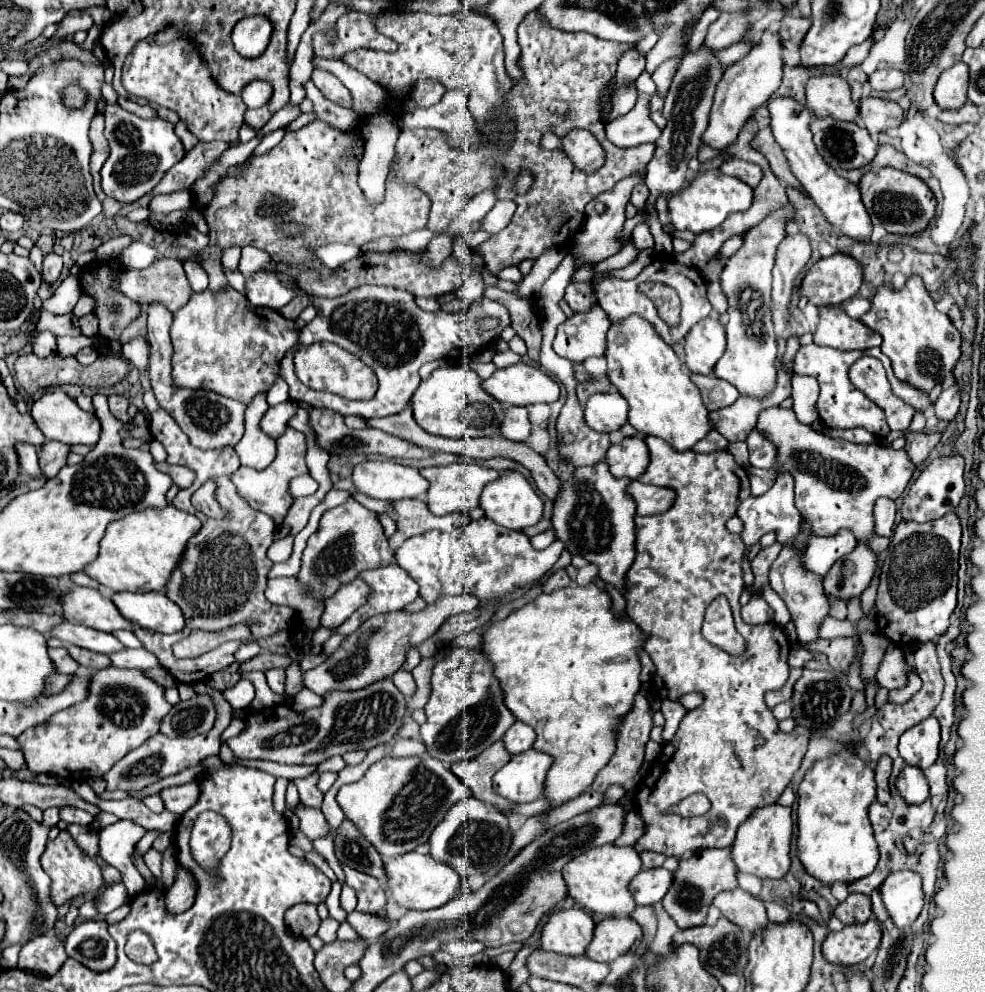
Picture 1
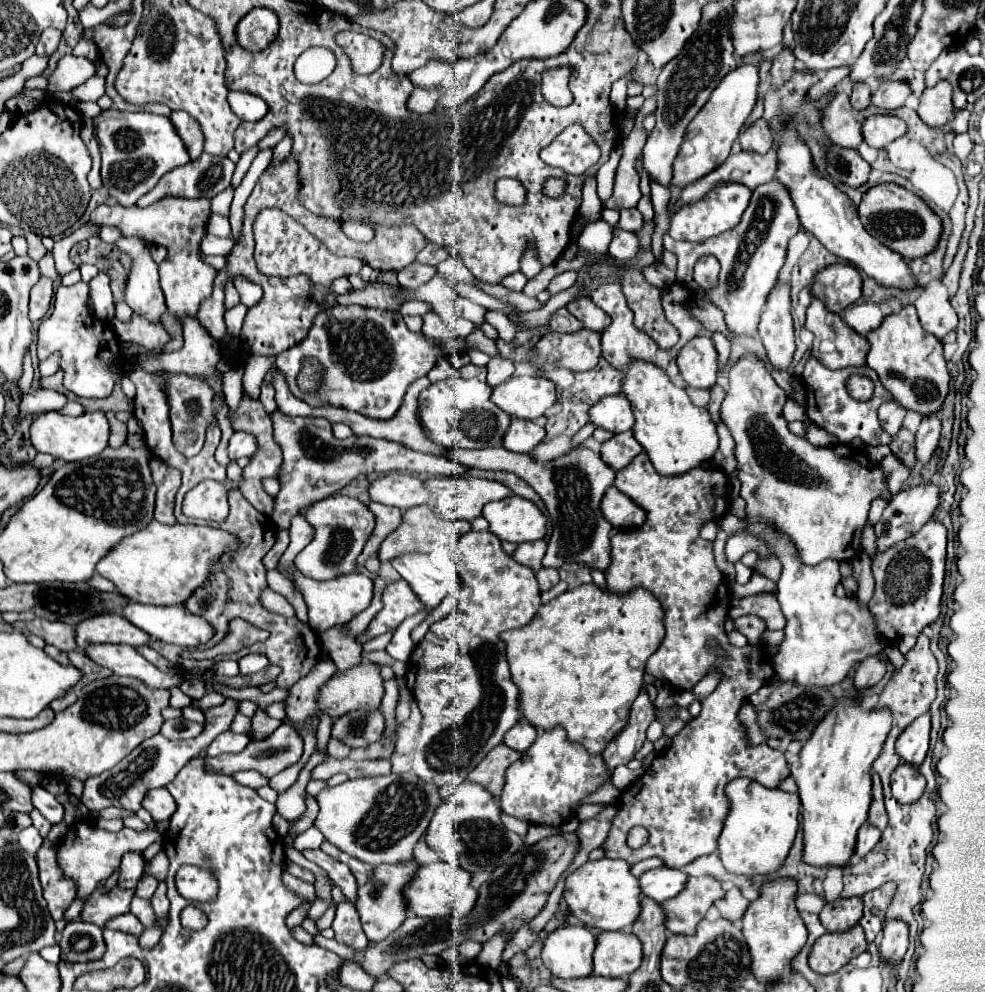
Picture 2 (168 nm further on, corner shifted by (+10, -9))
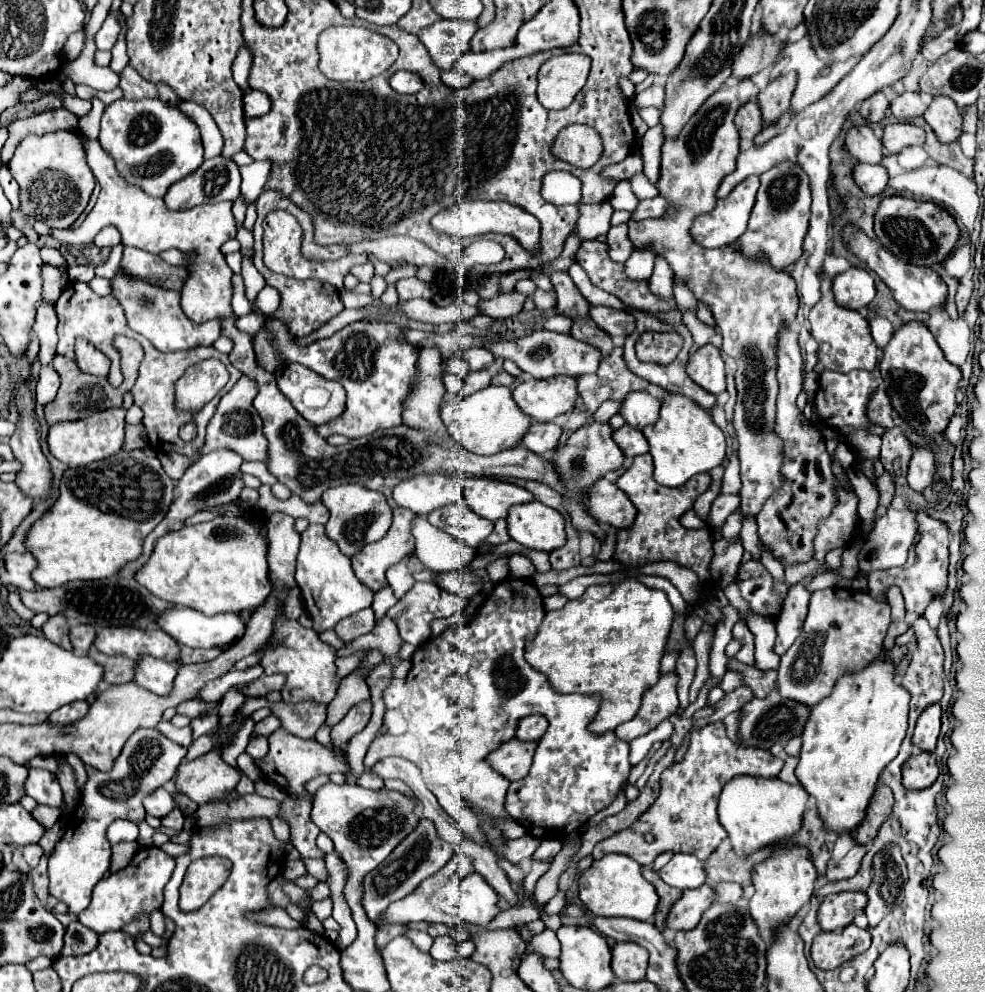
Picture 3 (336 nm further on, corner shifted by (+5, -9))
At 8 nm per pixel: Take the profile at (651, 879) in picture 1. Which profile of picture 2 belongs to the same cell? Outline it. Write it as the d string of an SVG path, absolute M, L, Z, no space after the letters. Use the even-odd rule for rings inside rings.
M660 866L656 870L644 872L640 876L640 894L654 898L654 902L664 902L674 898L686 884L686 874L668 866Z

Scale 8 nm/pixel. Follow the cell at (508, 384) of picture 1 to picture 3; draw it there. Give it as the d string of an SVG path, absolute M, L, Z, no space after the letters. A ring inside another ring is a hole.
M551 376L545 380L527 380L513 390L513 398L535 422L551 422L579 404L577 378Z

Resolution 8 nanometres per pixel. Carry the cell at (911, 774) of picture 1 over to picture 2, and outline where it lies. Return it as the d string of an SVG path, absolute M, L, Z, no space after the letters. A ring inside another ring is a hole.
M900 762L900 766L892 774L892 794L902 804L918 802L918 798L924 794L924 786L924 776L916 766L910 766L906 762Z

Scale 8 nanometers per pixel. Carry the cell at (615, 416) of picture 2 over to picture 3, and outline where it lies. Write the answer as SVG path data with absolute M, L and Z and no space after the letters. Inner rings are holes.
M631 392L623 400L623 406L619 412L623 414L623 418L629 426L641 430L659 420L661 404L663 404L663 400L653 398L649 392Z

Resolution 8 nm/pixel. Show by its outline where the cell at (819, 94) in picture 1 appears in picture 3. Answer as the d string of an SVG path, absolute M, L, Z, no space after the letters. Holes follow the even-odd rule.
M853 126L847 132L847 150L863 164L881 164L883 144L869 126Z

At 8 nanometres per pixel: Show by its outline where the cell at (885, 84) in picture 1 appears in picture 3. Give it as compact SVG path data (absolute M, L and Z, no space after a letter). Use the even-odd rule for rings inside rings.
M905 92L897 100L891 102L891 114L899 120L923 116L925 110L927 110L927 104L921 100L921 96L917 92Z

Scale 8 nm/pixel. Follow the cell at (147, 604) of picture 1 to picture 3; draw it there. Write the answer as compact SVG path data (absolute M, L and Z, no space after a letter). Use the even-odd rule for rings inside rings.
M181 606L161 614L159 626L189 648L227 648L245 634L245 624L239 614L205 616Z

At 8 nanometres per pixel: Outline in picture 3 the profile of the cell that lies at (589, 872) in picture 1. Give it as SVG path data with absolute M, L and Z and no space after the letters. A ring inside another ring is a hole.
M607 854L601 860L595 860L591 868L579 876L579 898L585 910L589 910L593 916L627 916L635 920L651 920L659 902L655 886L647 882L641 874L641 864L625 854Z

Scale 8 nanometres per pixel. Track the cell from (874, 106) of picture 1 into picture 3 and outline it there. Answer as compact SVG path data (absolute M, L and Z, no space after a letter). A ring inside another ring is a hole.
M899 122L899 124L889 124L885 128L883 146L887 154L899 154L907 146L923 146L923 144L925 144L925 130L915 124Z

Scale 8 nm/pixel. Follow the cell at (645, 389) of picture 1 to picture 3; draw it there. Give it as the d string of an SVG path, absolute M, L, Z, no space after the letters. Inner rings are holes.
M665 392L659 420L643 428L643 434L651 448L649 454L653 456L655 464L655 480L669 488L683 486L691 476L709 472L711 468L721 466L725 460L725 434L715 426L703 408L679 394Z

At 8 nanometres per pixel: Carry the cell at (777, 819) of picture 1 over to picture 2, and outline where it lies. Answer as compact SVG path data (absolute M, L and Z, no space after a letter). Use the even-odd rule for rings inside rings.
M736 778L726 786L730 812L718 838L718 854L724 868L740 876L770 876L782 866L798 830L798 794L768 790L748 778Z

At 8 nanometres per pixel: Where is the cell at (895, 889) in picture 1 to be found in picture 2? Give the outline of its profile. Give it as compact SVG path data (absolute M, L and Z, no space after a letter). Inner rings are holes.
M898 918L886 920L882 934L884 938L880 944L880 954L884 956L886 962L898 964L908 950L908 924Z

